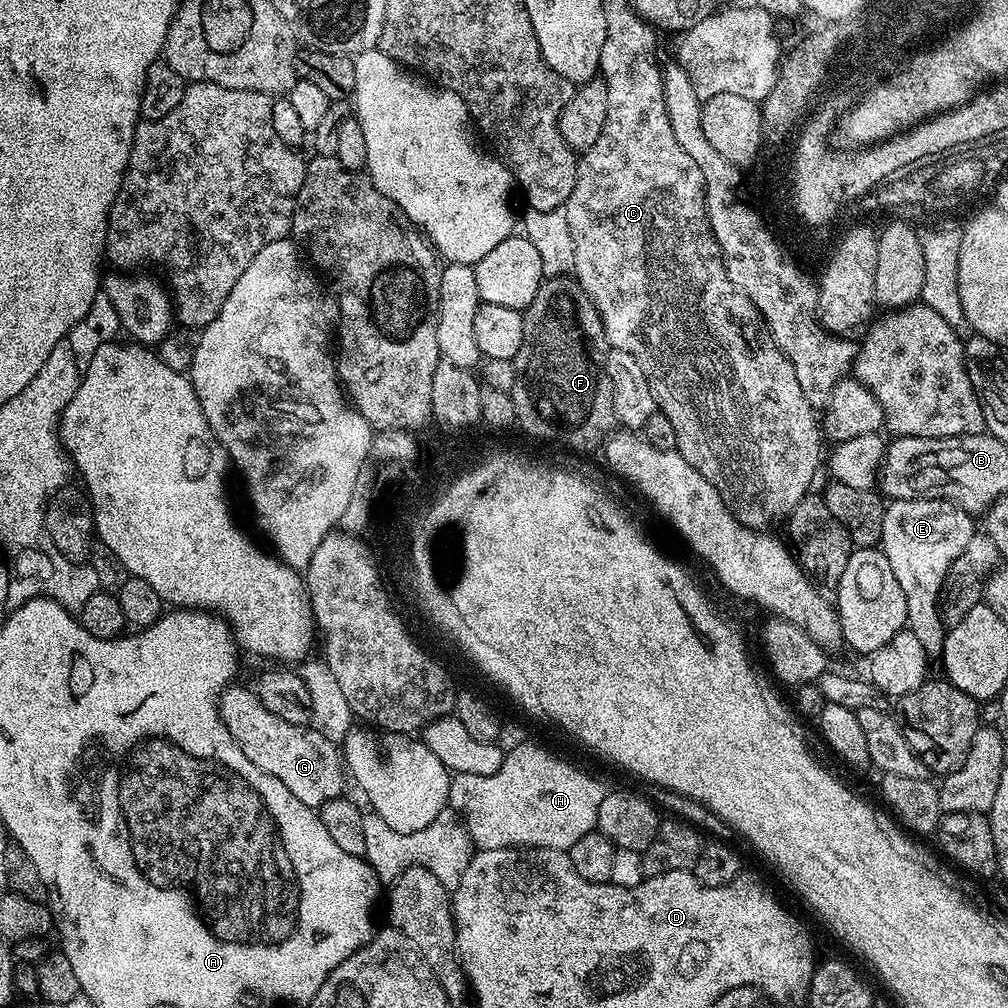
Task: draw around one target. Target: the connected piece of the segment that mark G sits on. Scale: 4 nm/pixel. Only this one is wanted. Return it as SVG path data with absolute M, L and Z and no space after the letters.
M236 687L224 689L218 707L226 730L230 730L242 754L246 754L258 770L266 770L266 774L278 778L278 782L307 808L318 810L330 800L341 799L345 795L346 768L337 745L311 727L291 724L278 718L278 714L270 714L251 687Z

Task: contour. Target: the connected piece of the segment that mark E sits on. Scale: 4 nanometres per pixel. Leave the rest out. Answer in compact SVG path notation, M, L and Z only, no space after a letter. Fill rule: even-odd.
M927 499L891 501L884 509L879 547L890 562L890 570L894 570L894 578L898 578L898 586L902 586L902 594L906 594L907 631L918 637L918 642L922 642L922 650L926 650L929 658L940 658L944 654L946 635L946 625L940 614L940 593L944 590L944 579L948 577L950 566L954 566L956 559L964 555L966 546L970 546L970 538L976 535L978 528L972 525L973 513L962 510L960 504L950 500Z

